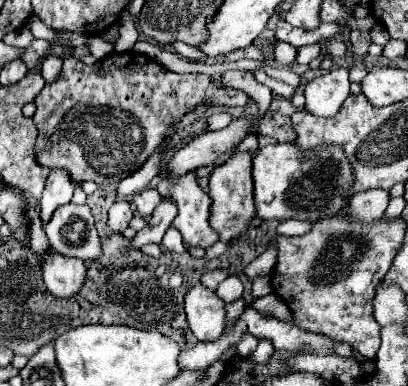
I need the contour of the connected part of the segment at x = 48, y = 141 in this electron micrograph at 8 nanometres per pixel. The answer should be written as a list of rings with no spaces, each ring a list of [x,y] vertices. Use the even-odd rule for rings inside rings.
[[[134,51],[110,53],[106,59],[100,59],[91,66],[85,65],[80,59],[74,59],[72,55],[62,61],[64,65],[56,81],[46,83],[40,95],[34,99],[38,107],[34,123],[40,131],[36,139],[36,157],[50,169],[64,167],[66,171],[72,171],[70,175],[74,183],[78,183],[78,179],[84,179],[96,181],[98,185],[118,185],[124,177],[138,171],[158,147],[162,147],[162,143],[174,131],[176,121],[180,121],[194,107],[236,107],[248,101],[248,95],[244,91],[218,87],[206,75],[180,75],[168,71],[154,59]]]

